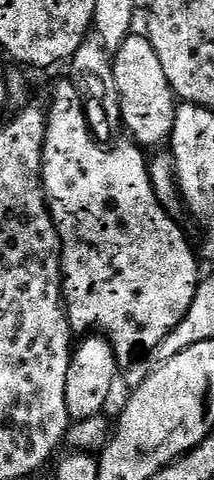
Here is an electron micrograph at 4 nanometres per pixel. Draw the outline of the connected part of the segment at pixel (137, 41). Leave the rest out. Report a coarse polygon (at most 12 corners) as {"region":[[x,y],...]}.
{"region":[[148,35],[112,55],[124,131],[170,143],[179,101]]}

